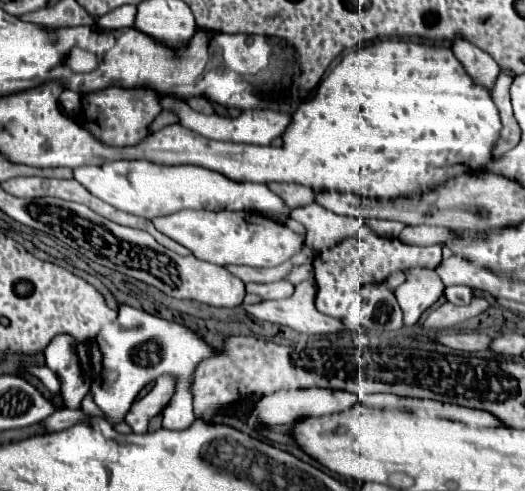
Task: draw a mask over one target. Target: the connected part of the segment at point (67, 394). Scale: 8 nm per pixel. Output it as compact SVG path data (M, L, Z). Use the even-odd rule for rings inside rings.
M57 336L45 350L45 362L61 380L63 404L71 410L79 410L81 400L91 388L91 382L79 366L75 340L71 336Z

